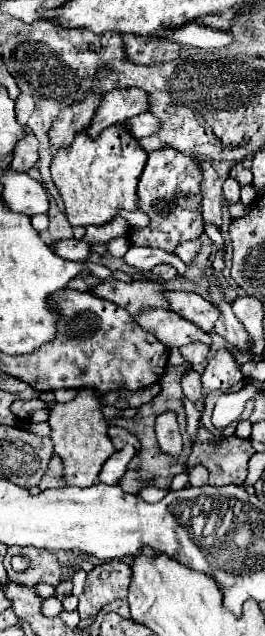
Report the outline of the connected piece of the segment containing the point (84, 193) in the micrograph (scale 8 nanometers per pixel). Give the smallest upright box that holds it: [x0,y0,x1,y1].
[51,126,147,226]

